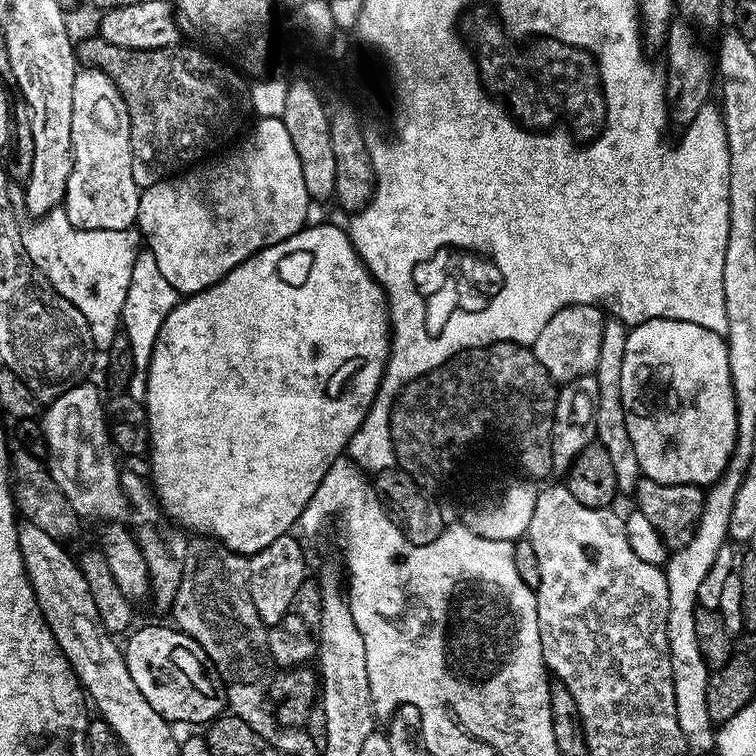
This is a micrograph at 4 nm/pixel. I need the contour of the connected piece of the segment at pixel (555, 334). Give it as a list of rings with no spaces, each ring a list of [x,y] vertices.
[[[575,304],[554,314],[542,334],[531,344],[532,353],[542,362],[546,374],[560,386],[579,376],[593,375],[598,366],[598,354],[602,351],[602,334],[604,333],[605,313],[594,304]]]

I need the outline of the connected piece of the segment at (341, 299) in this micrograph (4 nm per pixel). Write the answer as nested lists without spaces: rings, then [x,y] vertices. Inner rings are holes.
[[[314,224],[301,228],[299,232],[274,246],[263,248],[261,252],[255,252],[250,258],[243,260],[237,268],[226,273],[217,284],[212,284],[201,292],[185,295],[183,299],[176,303],[174,310],[170,310],[170,314],[166,314],[166,322],[162,322],[162,330],[158,330],[158,342],[154,342],[154,350],[150,354],[146,394],[142,403],[144,409],[148,411],[148,452],[150,457],[152,456],[150,483],[156,493],[157,500],[160,501],[161,508],[164,509],[164,515],[181,529],[187,530],[189,533],[196,532],[192,534],[200,538],[211,538],[225,544],[227,548],[234,550],[240,556],[249,558],[258,550],[270,546],[270,542],[274,542],[274,538],[287,536],[297,527],[302,510],[306,510],[310,498],[314,498],[314,490],[318,490],[322,478],[326,478],[326,470],[330,470],[332,463],[345,455],[350,438],[356,433],[360,423],[364,421],[364,416],[368,413],[368,407],[374,402],[376,392],[380,389],[380,383],[384,377],[384,367],[388,361],[390,321],[388,319],[388,298],[384,294],[384,287],[373,278],[368,267],[361,262],[356,248],[352,244],[351,235],[345,229],[343,232],[336,224]]]

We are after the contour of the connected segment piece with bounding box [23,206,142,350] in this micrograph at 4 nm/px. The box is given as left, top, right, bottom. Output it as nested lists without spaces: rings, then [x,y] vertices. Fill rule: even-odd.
[[[60,206],[35,217],[31,222],[33,224],[29,228],[27,225],[23,229],[24,245],[26,254],[30,254],[30,262],[38,266],[40,273],[52,283],[58,294],[62,294],[62,298],[82,310],[82,318],[90,322],[90,334],[97,349],[106,350],[122,328],[122,310],[126,306],[126,290],[130,290],[130,273],[134,271],[137,254],[142,251],[139,231],[135,227],[126,230],[82,230],[73,226]]]

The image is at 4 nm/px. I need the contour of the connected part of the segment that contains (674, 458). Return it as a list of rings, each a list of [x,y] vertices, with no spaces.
[[[647,320],[643,326],[628,328],[626,358],[622,358],[622,406],[628,414],[630,442],[634,442],[638,454],[638,466],[649,480],[661,482],[691,482],[693,484],[713,485],[728,469],[728,459],[736,449],[734,433],[738,430],[738,418],[734,414],[734,386],[730,378],[730,358],[727,353],[728,341],[723,336],[710,334],[704,328],[697,328],[690,322],[681,320]]]

